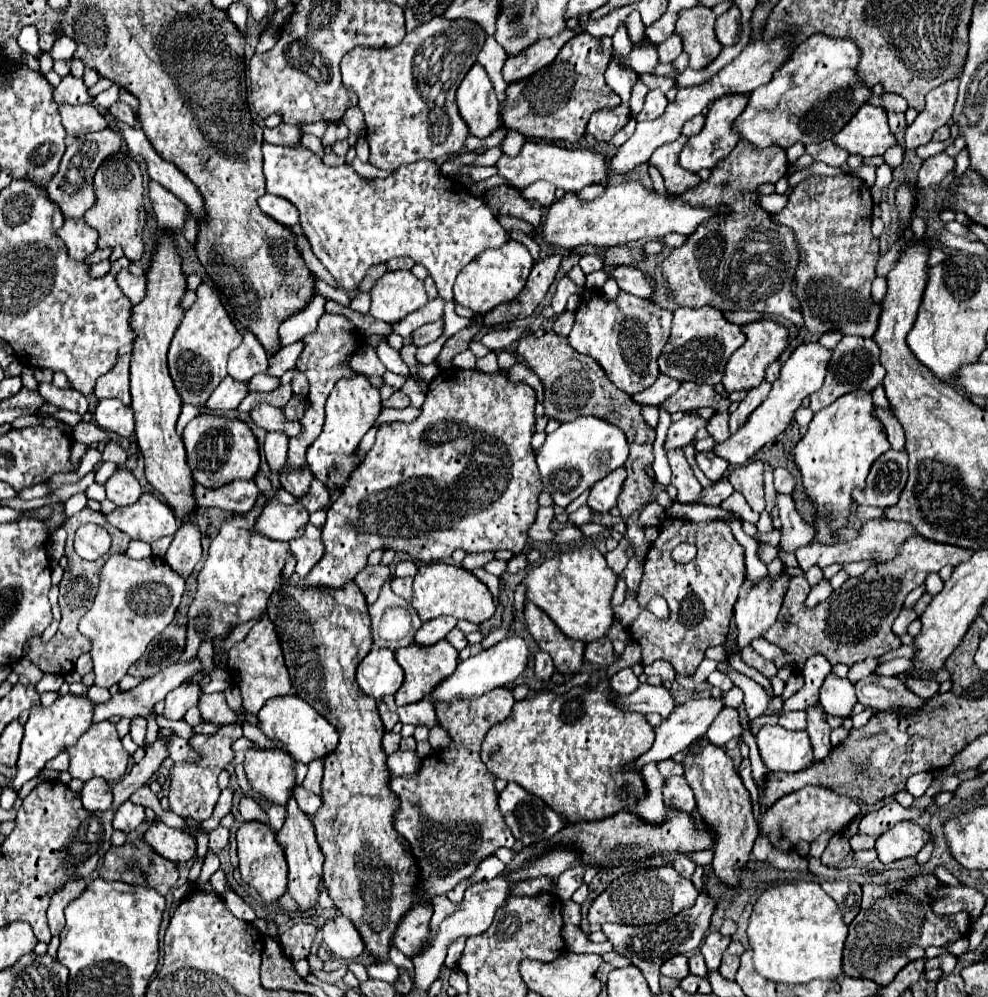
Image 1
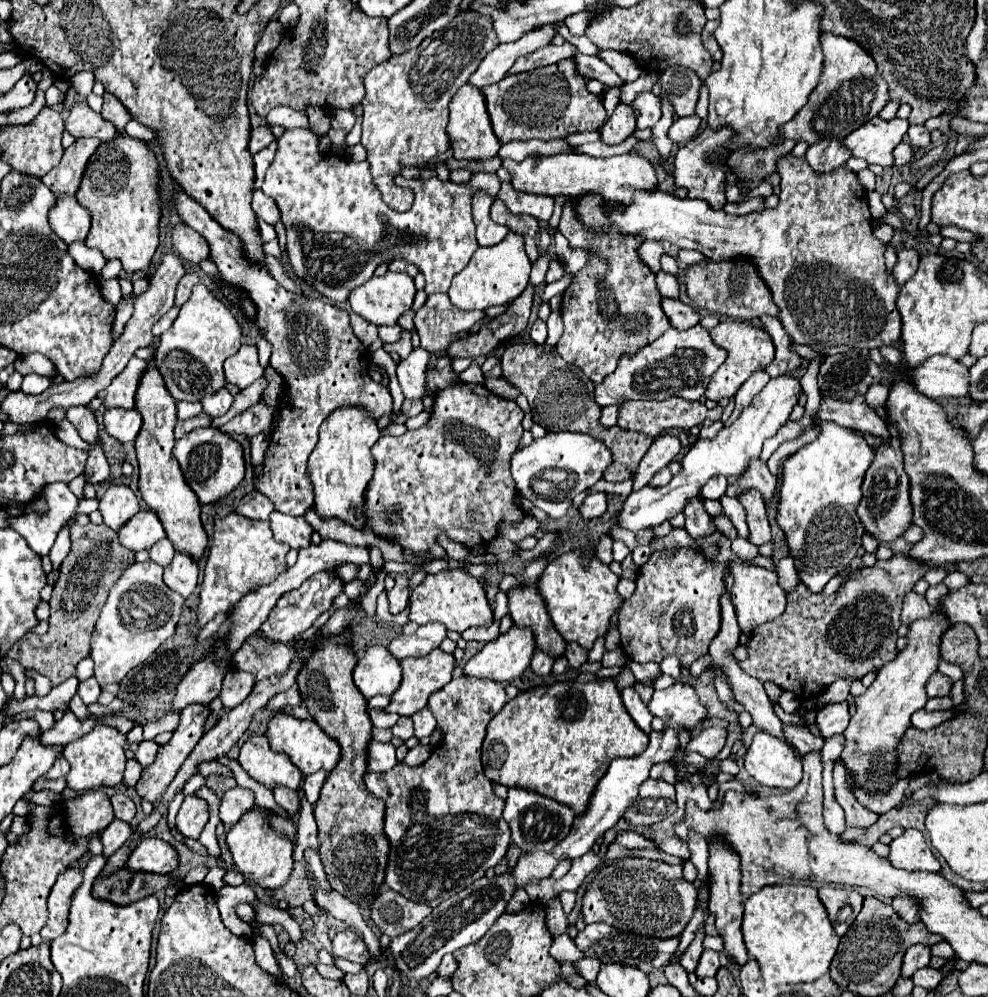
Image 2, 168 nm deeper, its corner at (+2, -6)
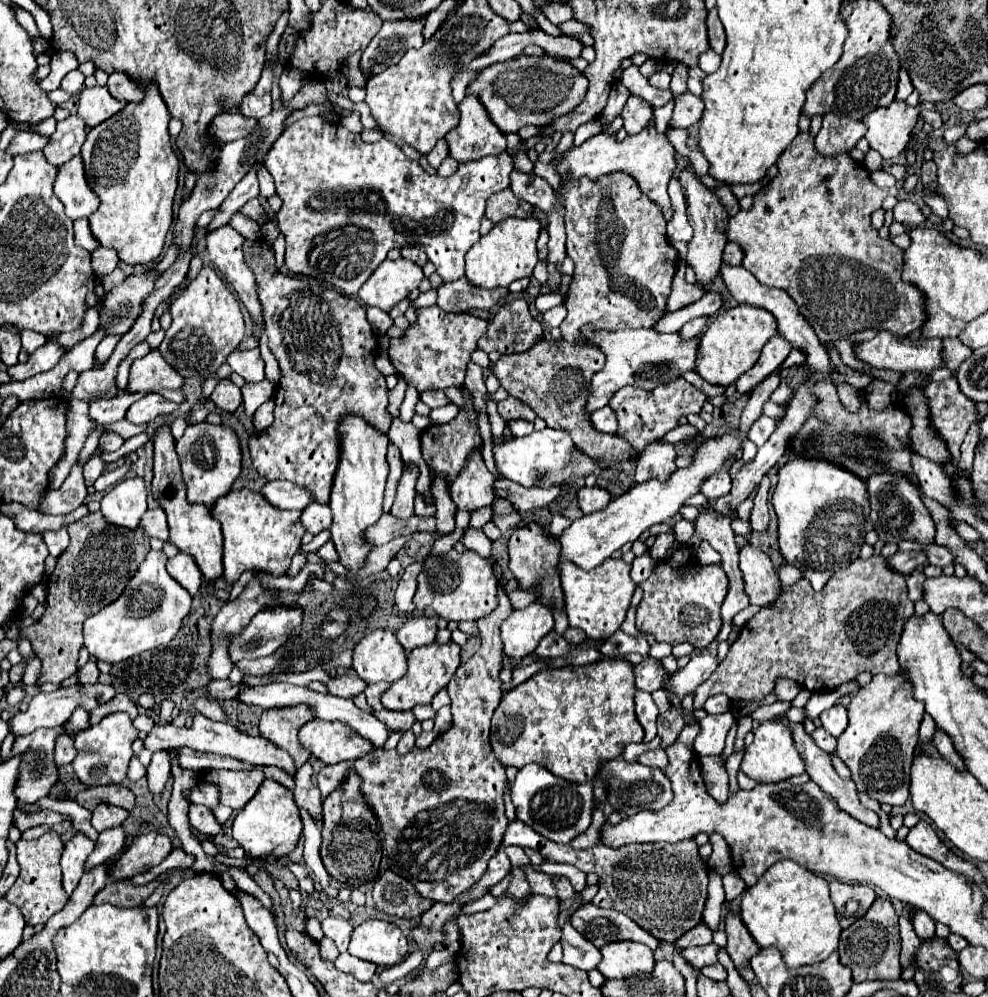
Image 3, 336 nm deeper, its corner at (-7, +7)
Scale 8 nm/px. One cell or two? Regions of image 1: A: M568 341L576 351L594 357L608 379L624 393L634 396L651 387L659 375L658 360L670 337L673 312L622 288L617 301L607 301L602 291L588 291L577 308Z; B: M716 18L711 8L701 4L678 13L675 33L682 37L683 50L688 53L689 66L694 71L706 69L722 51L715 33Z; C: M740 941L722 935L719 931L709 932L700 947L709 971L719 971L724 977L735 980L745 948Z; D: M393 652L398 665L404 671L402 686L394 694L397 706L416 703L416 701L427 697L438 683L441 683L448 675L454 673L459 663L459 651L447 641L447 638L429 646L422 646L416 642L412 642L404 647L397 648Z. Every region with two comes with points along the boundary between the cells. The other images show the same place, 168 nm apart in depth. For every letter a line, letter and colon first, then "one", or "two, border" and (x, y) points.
A: one
B: one
C: two, border (731, 940), (723, 950), (717, 969)
D: one

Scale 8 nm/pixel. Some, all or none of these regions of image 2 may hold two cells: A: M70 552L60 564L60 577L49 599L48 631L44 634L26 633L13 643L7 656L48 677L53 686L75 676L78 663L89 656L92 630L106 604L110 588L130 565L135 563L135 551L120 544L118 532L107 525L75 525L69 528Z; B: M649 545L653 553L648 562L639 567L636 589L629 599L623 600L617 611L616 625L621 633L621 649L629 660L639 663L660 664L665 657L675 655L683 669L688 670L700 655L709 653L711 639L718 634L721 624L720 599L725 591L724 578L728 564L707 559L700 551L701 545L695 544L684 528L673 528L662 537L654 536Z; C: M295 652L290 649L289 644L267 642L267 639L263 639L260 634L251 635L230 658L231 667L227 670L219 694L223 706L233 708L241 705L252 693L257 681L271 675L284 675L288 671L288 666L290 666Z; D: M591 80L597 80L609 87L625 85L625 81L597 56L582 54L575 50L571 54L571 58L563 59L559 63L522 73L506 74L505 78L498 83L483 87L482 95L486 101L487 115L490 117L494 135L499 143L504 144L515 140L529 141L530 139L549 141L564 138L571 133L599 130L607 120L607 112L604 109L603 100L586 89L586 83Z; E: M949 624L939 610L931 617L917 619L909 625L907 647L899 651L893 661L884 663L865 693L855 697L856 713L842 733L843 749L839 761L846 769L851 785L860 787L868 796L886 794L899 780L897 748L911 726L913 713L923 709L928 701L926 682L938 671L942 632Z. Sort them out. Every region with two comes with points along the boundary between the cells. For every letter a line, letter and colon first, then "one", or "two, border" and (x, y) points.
A: one
B: two, border (699, 550), (692, 546), (682, 546), (672, 549), (659, 549), (653, 552)
C: two, border (231, 667), (249, 671), (256, 681)
D: two, border (571, 58), (574, 69), (588, 80)
E: one

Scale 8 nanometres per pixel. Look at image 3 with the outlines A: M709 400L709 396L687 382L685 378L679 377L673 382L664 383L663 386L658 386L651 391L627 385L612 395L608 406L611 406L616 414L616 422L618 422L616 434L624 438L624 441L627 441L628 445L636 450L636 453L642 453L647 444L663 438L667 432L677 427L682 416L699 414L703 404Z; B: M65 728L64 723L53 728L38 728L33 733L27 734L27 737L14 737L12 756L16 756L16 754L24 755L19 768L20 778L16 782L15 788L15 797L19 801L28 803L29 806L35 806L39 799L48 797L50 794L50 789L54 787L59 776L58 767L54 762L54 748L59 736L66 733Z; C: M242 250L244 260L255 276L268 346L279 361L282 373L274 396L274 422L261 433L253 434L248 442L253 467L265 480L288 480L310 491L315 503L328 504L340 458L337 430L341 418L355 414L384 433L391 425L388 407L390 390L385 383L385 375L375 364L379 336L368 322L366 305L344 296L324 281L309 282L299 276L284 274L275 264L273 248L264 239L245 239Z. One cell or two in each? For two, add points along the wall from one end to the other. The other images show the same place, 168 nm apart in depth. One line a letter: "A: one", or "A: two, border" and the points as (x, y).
A: one
B: one
C: one

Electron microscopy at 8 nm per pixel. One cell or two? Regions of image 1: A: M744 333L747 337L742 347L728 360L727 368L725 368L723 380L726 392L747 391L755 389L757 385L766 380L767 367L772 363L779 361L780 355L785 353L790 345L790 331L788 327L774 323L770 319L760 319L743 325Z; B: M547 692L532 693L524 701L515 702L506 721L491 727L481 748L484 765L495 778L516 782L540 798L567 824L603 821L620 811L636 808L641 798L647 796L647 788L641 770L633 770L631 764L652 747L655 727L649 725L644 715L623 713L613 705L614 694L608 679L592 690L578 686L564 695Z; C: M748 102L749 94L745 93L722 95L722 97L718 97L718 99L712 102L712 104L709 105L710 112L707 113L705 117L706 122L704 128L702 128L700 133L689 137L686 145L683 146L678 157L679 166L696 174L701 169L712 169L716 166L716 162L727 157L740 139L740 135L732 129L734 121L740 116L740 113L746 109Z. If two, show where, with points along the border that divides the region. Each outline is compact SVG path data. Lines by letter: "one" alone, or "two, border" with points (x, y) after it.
A: one
B: one
C: one

